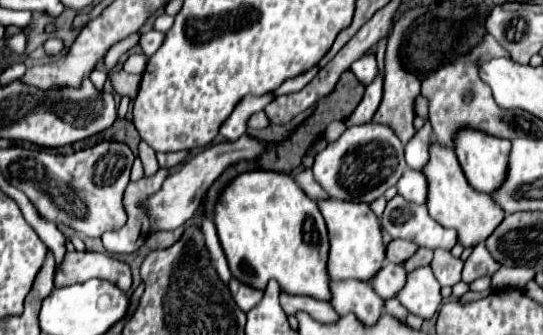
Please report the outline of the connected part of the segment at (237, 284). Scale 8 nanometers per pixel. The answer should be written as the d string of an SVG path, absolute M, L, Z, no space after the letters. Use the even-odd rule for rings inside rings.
M231 277L231 281L229 281L229 289L231 289L231 295L233 295L235 303L237 303L243 311L253 309L253 307L259 303L261 295L263 295L263 291L257 291L255 287L249 287L249 285L233 279L233 277Z

